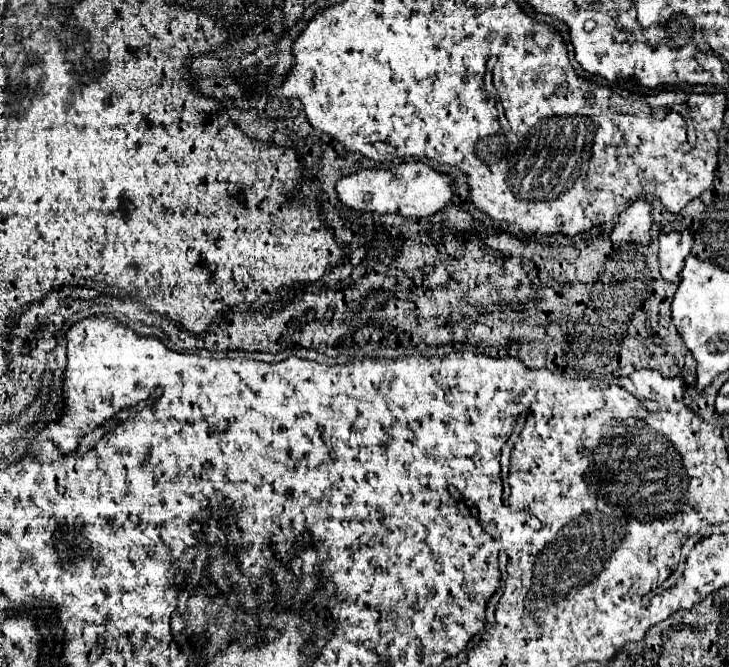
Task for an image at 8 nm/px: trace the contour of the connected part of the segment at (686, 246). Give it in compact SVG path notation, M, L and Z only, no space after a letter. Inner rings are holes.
M689 229L659 233L659 243L661 243L659 247L661 275L677 285L681 281L683 259L691 253L693 247L693 233L689 233Z

